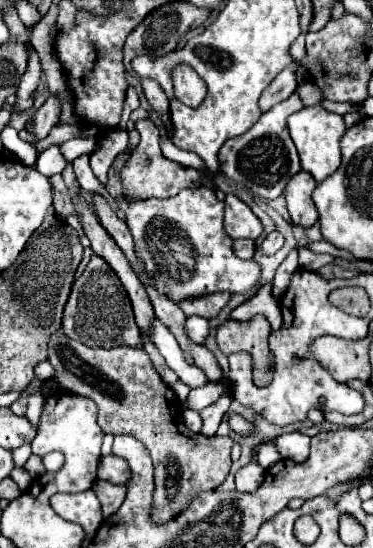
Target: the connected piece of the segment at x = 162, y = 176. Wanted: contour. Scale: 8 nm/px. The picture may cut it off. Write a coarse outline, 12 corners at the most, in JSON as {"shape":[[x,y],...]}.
{"shape":[[145,118],[141,142],[121,170],[129,198],[171,198],[201,184],[199,172],[167,160]]}

